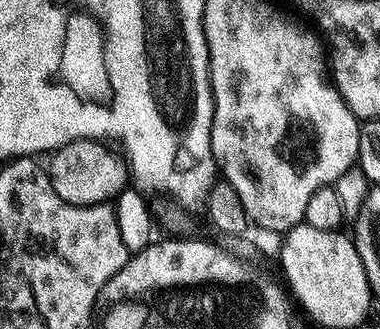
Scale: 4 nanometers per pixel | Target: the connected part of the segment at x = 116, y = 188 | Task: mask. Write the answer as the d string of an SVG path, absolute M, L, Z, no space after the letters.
M72 140L50 153L45 167L55 193L67 204L89 206L110 201L128 187L129 168L122 155L114 156L106 143L98 140Z

